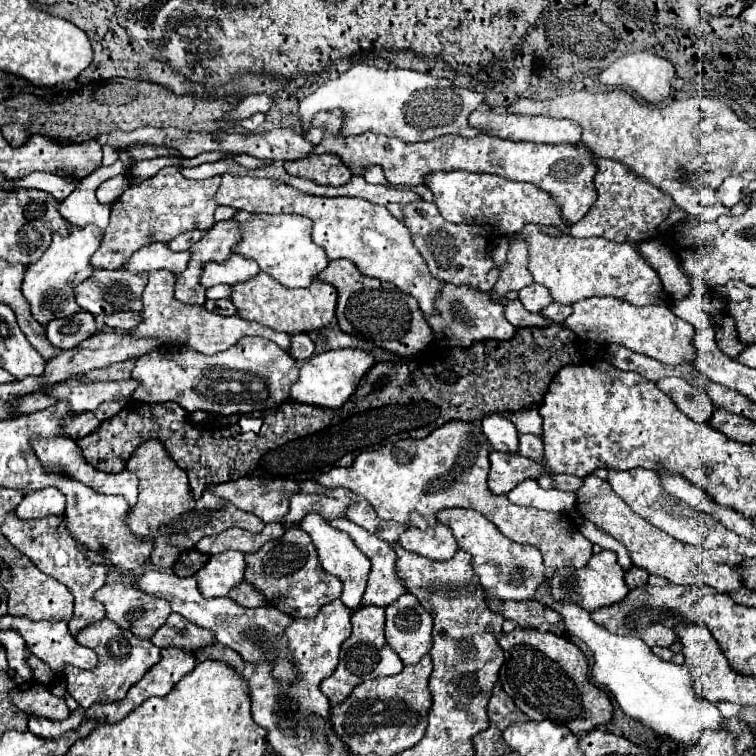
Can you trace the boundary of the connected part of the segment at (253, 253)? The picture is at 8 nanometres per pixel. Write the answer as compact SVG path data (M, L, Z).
M236 211L232 215L232 219L238 221L238 229L240 229L240 235L242 235L240 243L234 247L234 253L250 257L250 259L256 259L256 263L258 263L258 267L262 271L266 271L268 275L272 275L276 281L280 281L286 287L306 287L306 285L310 285L318 277L318 273L324 271L324 267L330 263L324 249L312 241L312 223L310 223L308 217L286 215L286 213L264 215L264 213Z

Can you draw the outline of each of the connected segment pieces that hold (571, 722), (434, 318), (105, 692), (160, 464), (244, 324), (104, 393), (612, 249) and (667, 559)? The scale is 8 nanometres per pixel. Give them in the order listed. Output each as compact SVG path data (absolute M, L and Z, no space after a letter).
M518 627L512 633L502 633L498 645L504 651L504 665L500 669L502 689L532 721L548 719L578 735L606 725L612 719L612 703L608 695L590 683L588 661L568 639L550 631Z
M444 283L438 299L434 301L436 315L428 315L426 321L432 327L434 335L438 339L446 339L450 345L456 347L470 347L470 343L482 341L482 339L510 339L514 335L516 327L504 317L504 303L490 299L490 293L478 291L470 285L450 285Z
M102 619L98 623L92 623L90 627L82 629L76 635L76 641L84 647L90 647L98 655L98 665L92 671L82 671L78 667L66 667L66 683L68 693L78 701L80 707L88 709L92 703L114 703L120 701L128 689L144 677L144 673L160 661L160 649L146 639L138 639L130 631L120 629L114 621Z
M156 439L140 445L126 461L126 469L142 477L138 503L130 509L126 525L130 527L132 535L154 541L150 563L160 569L172 569L178 553L182 553L184 549L192 549L206 535L216 535L230 527L240 527L254 533L264 529L264 521L260 521L256 515L240 511L228 501L210 495L208 491L204 491L202 497L194 501L188 491L186 473L176 465L176 461L166 453L164 445Z
M150 271L148 273L148 285L144 289L142 295L142 303L144 303L144 317L142 323L130 334L135 337L154 337L160 339L162 343L180 343L180 345L188 345L204 355L214 355L218 351L226 351L232 345L236 345L242 337L252 335L252 337L264 337L268 341L274 341L280 349L288 349L290 347L290 337L288 333L278 333L266 325L260 325L256 321L244 321L240 317L222 317L222 315L214 315L210 311L206 311L204 307L198 305L184 305L174 297L174 283L176 277L170 271Z
M136 379L110 381L110 383L82 383L78 387L62 387L62 399L70 403L74 413L94 411L104 401L130 399L138 387Z
M526 225L518 235L510 235L508 241L522 239L528 245L528 271L534 281L548 287L556 303L572 305L586 297L612 295L624 299L632 305L668 305L658 273L648 265L648 261L638 253L634 243L616 243L602 237L578 239L572 235L548 235L540 225Z
M596 475L584 477L584 483L580 491L576 491L576 509L584 519L594 523L604 533L612 535L616 541L620 541L636 567L646 569L652 575L666 577L670 583L678 585L710 585L720 593L730 593L734 589L742 587L742 575L736 571L736 567L742 563L742 557L736 551L730 551L726 547L718 549L702 549L694 545L684 545L682 541L666 535L664 531L650 525L646 519L636 515L610 487L608 481L598 479Z

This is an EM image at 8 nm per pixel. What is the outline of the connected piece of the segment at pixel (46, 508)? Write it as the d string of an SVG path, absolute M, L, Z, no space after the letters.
M46 487L42 491L24 495L16 513L20 519L26 519L26 521L42 519L48 515L64 515L64 505L66 505L66 497L58 489Z

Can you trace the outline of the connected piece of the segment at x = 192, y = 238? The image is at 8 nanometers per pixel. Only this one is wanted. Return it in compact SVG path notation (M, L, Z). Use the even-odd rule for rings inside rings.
M198 229L186 231L186 233L178 235L176 239L172 239L172 241L168 243L168 247L170 247L172 251L186 251L186 249L190 249L198 239L202 239L202 235L206 235L206 231L198 231Z

